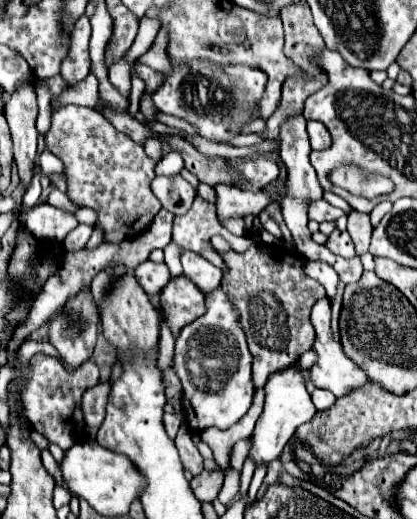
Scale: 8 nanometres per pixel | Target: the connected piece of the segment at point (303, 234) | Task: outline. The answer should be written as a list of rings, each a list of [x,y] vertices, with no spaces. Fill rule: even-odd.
[[[295,115],[295,117],[289,117],[287,121],[283,121],[281,129],[279,129],[279,141],[281,141],[279,155],[281,155],[283,163],[287,165],[287,197],[283,197],[283,219],[285,219],[291,235],[293,235],[297,253],[303,255],[305,259],[323,261],[323,263],[331,265],[337,271],[337,275],[339,275],[339,279],[343,283],[357,283],[361,279],[361,275],[363,275],[361,259],[359,257],[353,257],[353,259],[337,257],[325,245],[317,245],[311,239],[311,231],[307,229],[307,205],[313,199],[321,199],[323,197],[323,189],[317,183],[317,175],[313,171],[313,165],[309,163],[311,145],[309,145],[309,137],[307,137],[307,131],[305,131],[305,117],[303,115]]]

